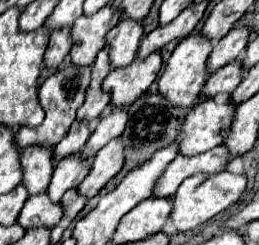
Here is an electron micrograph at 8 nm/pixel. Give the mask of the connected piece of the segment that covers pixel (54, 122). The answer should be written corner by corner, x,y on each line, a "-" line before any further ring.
66,65
64,69
50,75
40,85
38,97
40,97
40,103
42,103
42,107
46,111
46,119
42,121
40,127
20,127
20,131
16,133
16,143
22,149
28,147
28,145
36,145
36,143
56,145
56,143
60,143
60,139
64,139
64,135
68,133
70,125
76,119
76,109
84,103
84,95
88,91
88,83
90,83
90,73
92,73
92,65
86,65
86,67

